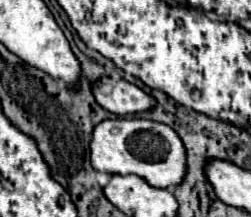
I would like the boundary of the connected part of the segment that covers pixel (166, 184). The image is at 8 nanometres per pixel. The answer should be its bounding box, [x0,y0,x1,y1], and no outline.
[90,118,184,188]

